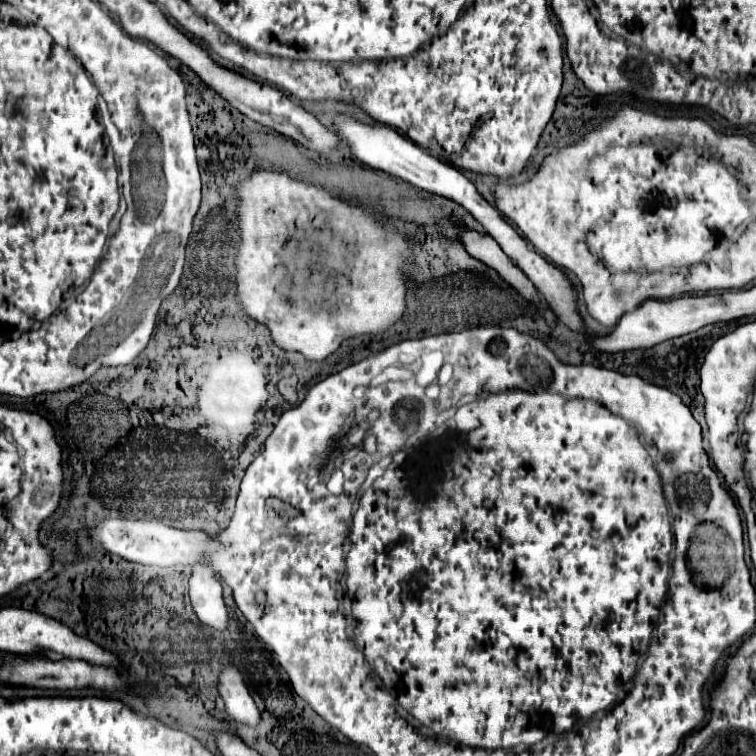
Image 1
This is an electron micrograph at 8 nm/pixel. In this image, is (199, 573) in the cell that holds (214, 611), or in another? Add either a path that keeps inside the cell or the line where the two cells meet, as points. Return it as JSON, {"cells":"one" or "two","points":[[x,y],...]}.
{"cells":"one","points":[[206,592]]}

